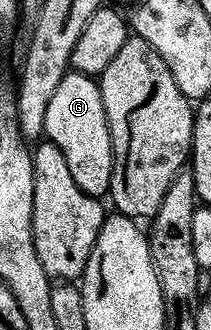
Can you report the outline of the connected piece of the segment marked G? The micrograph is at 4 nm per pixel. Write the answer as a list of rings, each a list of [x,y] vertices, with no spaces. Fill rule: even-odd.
[[[68,72],[61,84],[57,84],[57,92],[53,92],[49,99],[49,108],[45,108],[43,134],[46,141],[61,148],[61,156],[65,156],[73,184],[77,184],[81,192],[97,199],[110,195],[113,152],[109,140],[109,124],[98,81],[92,75]]]

